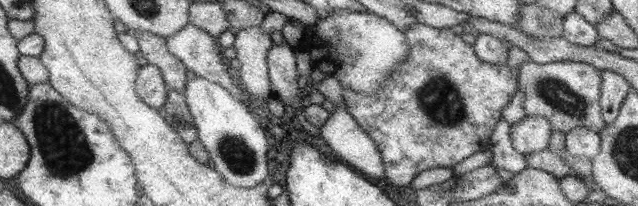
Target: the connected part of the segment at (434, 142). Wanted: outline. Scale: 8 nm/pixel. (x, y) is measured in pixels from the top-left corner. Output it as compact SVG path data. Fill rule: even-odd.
M414 24L413 26L409 26L405 32L401 31L401 33L406 35L406 40L410 45L410 53L408 53L408 57L406 57L400 65L396 65L396 67L392 69L392 73L390 73L390 77L386 79L386 83L384 83L378 91L374 91L373 93L370 93L370 95L361 95L350 89L342 89L342 96L344 97L346 112L353 116L357 125L359 125L367 135L370 135L370 138L376 143L384 167L383 177L388 179L388 181L391 181L393 185L406 186L410 185L411 181L413 181L413 178L418 173L421 173L426 169L438 167L451 168L455 163L463 161L463 159L469 157L469 155L475 153L475 151L489 150L489 147L487 147L487 145L489 145L489 135L491 135L495 123L501 119L499 113L501 113L501 109L508 104L512 95L516 92L516 86L519 84L519 81L517 72L513 71L513 69L509 68L506 64L493 65L481 61L474 52L473 45L463 42L458 35L455 35L455 33L452 33L447 28L434 29L433 26Z

